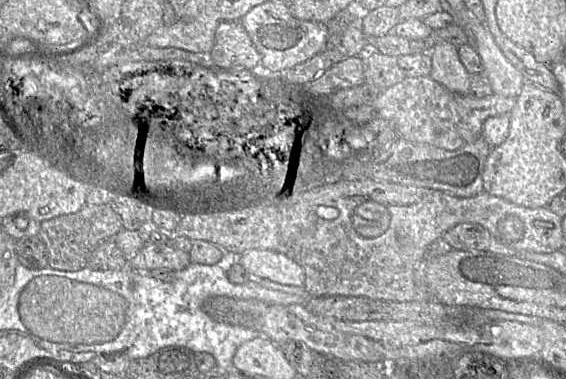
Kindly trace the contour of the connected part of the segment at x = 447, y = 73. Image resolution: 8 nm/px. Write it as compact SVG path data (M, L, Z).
M437 42L430 51L430 78L459 94L468 94L470 75L462 64L458 47L450 42Z

